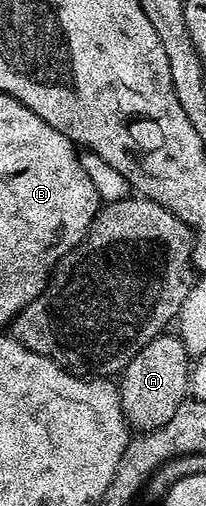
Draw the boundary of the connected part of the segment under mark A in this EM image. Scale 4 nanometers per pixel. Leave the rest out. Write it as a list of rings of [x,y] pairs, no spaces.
[[[179,335],[155,336],[118,376],[120,405],[129,425],[141,433],[166,426],[190,392],[190,353]]]

